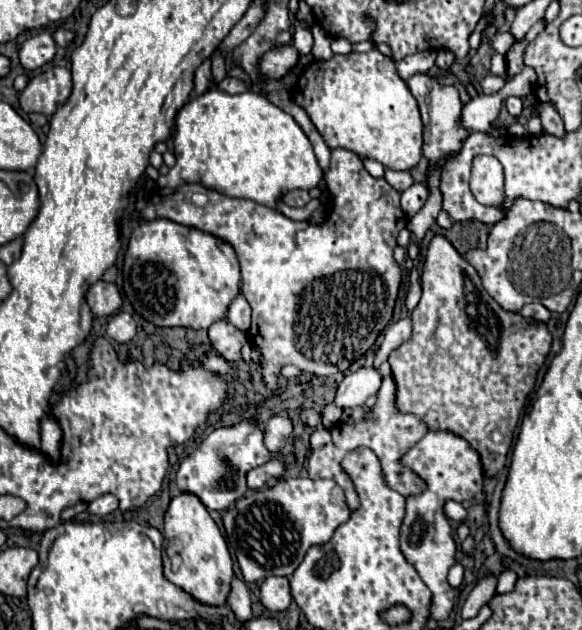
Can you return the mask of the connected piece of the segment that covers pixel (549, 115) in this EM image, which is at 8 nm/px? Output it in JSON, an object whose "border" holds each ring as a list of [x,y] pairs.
{"border":[[[538,102],[538,104],[536,104],[536,110],[538,110],[540,118],[542,118],[544,132],[548,132],[548,134],[556,134],[556,136],[564,134],[562,118],[560,118],[560,114],[556,112],[556,108],[554,108],[552,102]]]}

